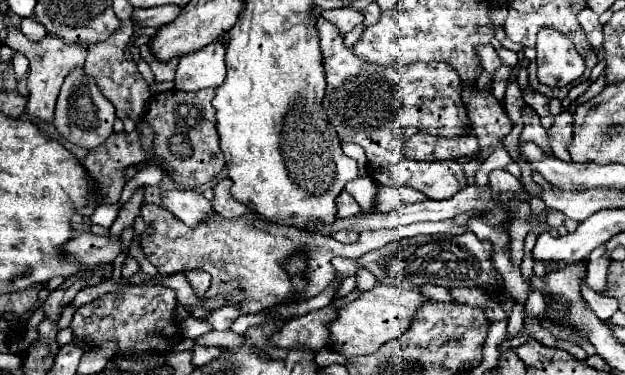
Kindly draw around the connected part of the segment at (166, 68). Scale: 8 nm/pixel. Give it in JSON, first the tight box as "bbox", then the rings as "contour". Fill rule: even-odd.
{"bbox":[140,45,178,83],"contour":[[[142,45],[142,47],[140,47],[140,53],[142,53],[142,59],[150,65],[150,69],[152,69],[152,73],[154,73],[154,77],[156,77],[158,83],[162,83],[162,81],[172,81],[172,79],[174,79],[174,73],[176,73],[176,67],[178,67],[178,59],[172,59],[172,61],[168,61],[168,63],[160,63],[160,61],[156,61],[156,59],[152,57],[148,45]]]}

